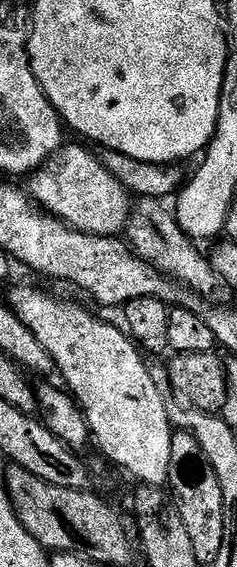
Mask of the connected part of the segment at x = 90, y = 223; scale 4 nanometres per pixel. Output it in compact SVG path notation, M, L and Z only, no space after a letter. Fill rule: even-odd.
M65 145L58 158L60 163L56 167L49 164L41 166L39 170L35 171L30 178L32 181L31 197L36 205L43 208L47 213L53 214L56 218L61 218L66 225L73 226L74 229L80 230L84 234L97 234L103 238L123 235L128 228L128 219L132 217L133 195L104 167L103 157L99 153L91 154L87 150L89 147L84 146Z

